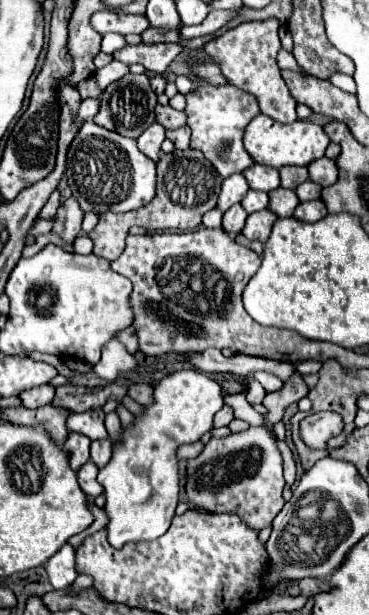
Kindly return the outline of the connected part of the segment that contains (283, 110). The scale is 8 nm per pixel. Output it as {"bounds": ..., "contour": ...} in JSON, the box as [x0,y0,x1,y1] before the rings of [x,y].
{"bounds":[204,18,296,122],"contour":[[[268,18],[260,22],[244,22],[238,28],[226,32],[214,42],[204,46],[204,52],[220,62],[222,74],[230,84],[240,90],[246,90],[256,96],[260,112],[270,116],[276,122],[294,122],[296,120],[296,100],[290,96],[286,82],[282,80],[280,68],[276,64],[276,54],[280,50],[278,30],[282,28],[278,18]]]}

